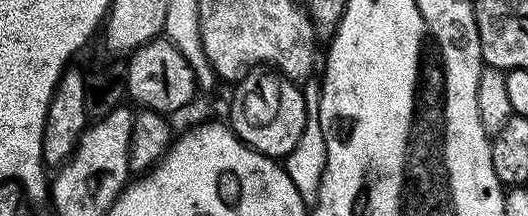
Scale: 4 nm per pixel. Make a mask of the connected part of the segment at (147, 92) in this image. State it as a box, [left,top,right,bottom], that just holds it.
[126,39,197,115]

